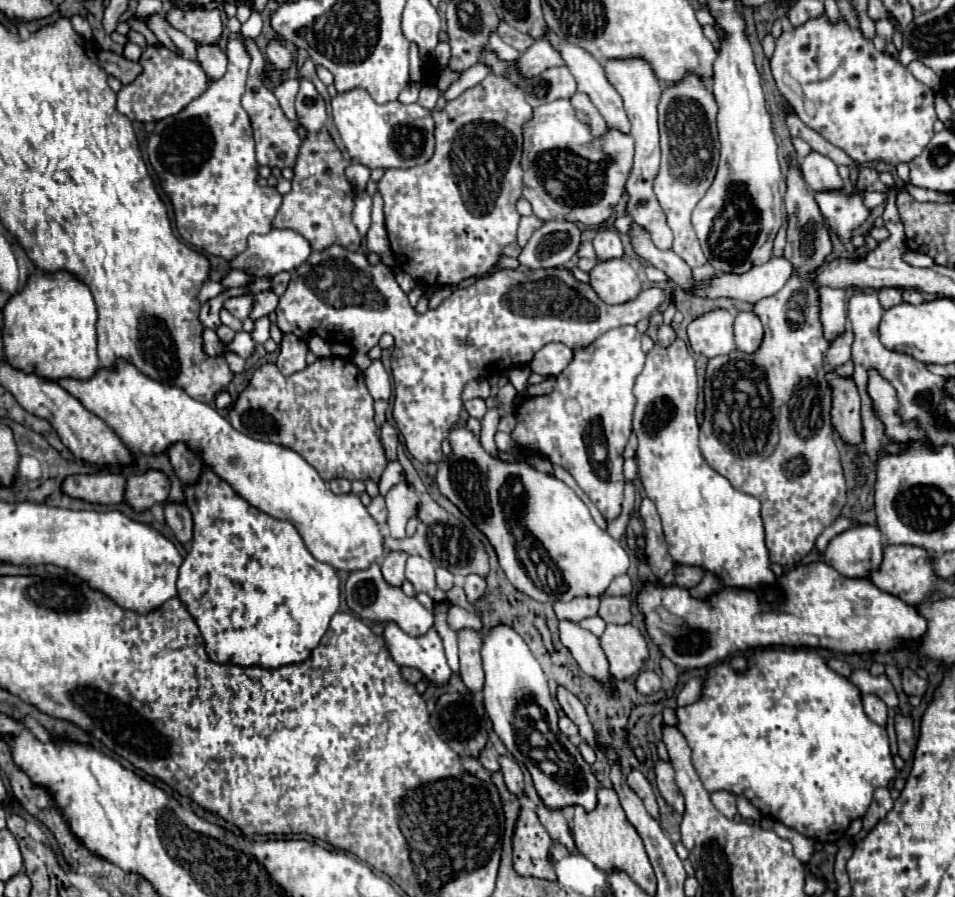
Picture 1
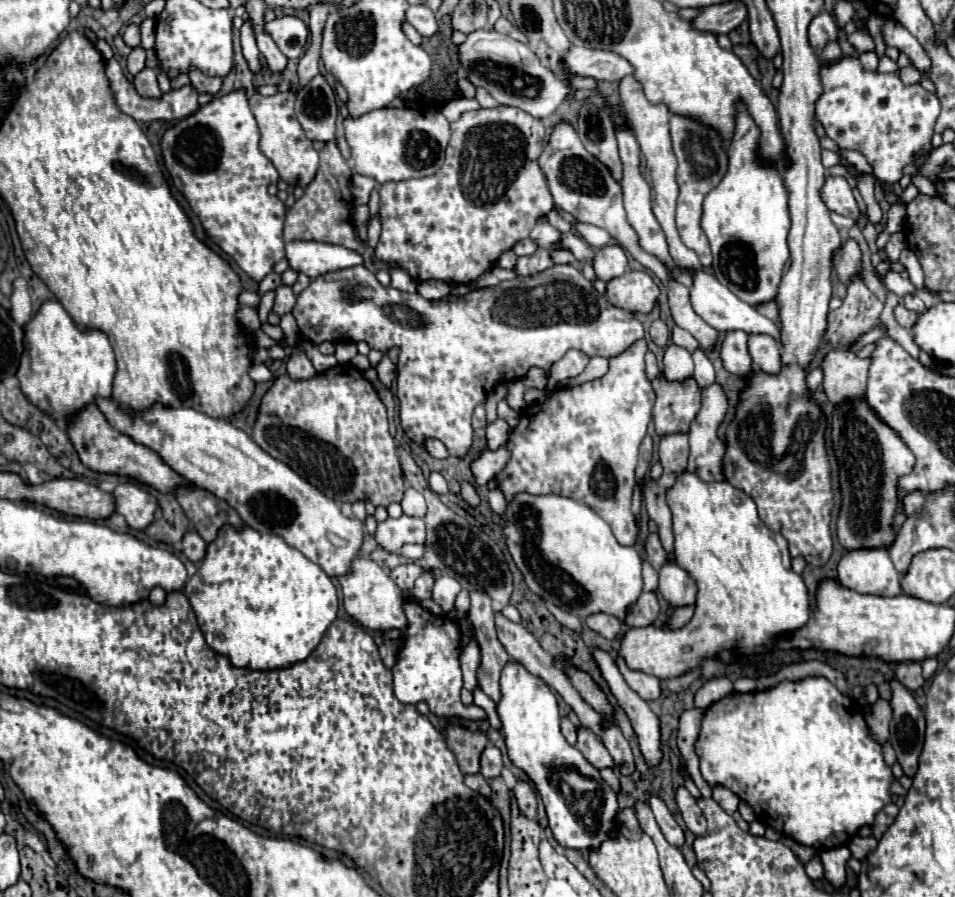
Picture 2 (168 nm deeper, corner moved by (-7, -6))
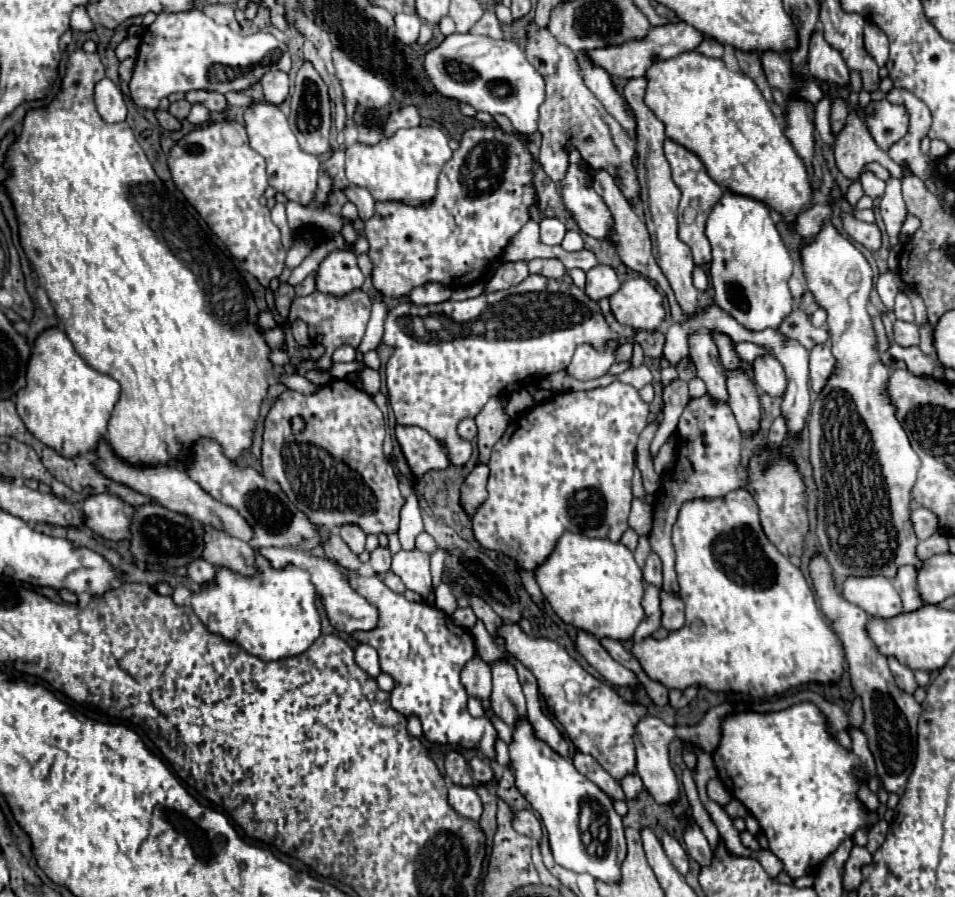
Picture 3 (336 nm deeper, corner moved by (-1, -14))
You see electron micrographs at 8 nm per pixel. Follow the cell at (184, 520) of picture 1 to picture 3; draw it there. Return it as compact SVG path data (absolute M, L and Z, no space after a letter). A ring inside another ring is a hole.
M194 560L188 566L188 578L196 584L196 586L206 586L210 582L216 580L216 568L212 564L208 564L206 560Z

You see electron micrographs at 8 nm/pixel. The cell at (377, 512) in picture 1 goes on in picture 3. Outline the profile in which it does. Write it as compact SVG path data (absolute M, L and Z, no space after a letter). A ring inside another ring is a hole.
M376 548L370 554L370 566L376 574L386 574L390 570L390 560L392 560L392 554L388 548Z

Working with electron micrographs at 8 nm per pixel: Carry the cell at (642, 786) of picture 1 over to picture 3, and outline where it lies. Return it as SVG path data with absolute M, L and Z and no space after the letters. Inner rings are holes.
M662 832L660 834L660 842L664 846L664 852L666 856L670 858L670 862L676 866L676 870L686 876L688 874L688 856L686 856L686 850L682 848L682 844L678 840L674 840L668 832Z

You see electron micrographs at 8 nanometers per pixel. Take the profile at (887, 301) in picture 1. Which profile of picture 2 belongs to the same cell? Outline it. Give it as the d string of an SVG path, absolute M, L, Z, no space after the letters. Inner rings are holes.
M902 302L894 308L894 316L896 316L896 322L900 324L900 326L904 326L906 330L910 330L912 326L914 326L914 320L916 320L916 312L910 312Z

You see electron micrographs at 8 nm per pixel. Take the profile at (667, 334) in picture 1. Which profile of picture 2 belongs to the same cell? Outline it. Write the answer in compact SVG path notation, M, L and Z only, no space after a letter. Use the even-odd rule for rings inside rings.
M668 344L664 354L664 376L668 380L684 380L686 376L692 376L694 364L690 358L690 352L682 346Z

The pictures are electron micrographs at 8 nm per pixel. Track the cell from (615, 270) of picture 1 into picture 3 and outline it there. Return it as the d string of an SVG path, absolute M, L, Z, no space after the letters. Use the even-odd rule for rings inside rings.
M644 276L626 280L610 298L610 306L616 320L634 330L654 332L666 316L662 294Z

